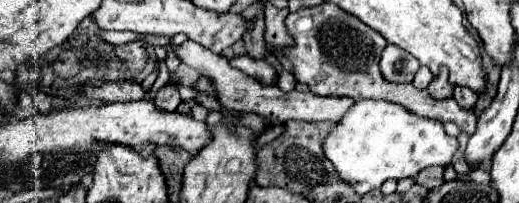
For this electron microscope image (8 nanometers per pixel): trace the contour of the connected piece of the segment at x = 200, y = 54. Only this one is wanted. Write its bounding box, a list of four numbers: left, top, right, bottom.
[173,41,353,125]

